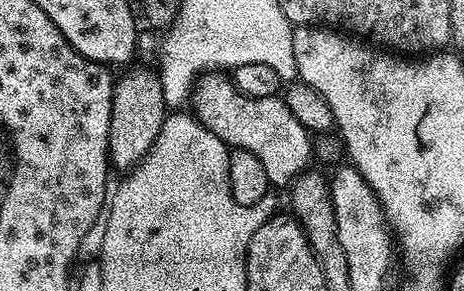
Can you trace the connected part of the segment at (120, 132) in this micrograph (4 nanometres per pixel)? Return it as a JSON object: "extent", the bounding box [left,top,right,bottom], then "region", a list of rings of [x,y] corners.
{"extent":[109,72,169,170],"region":[[[131,72],[114,81],[109,118],[109,164],[112,169],[130,170],[146,158],[157,134],[161,134],[163,120],[169,109],[162,97],[158,75],[151,72]]]}

